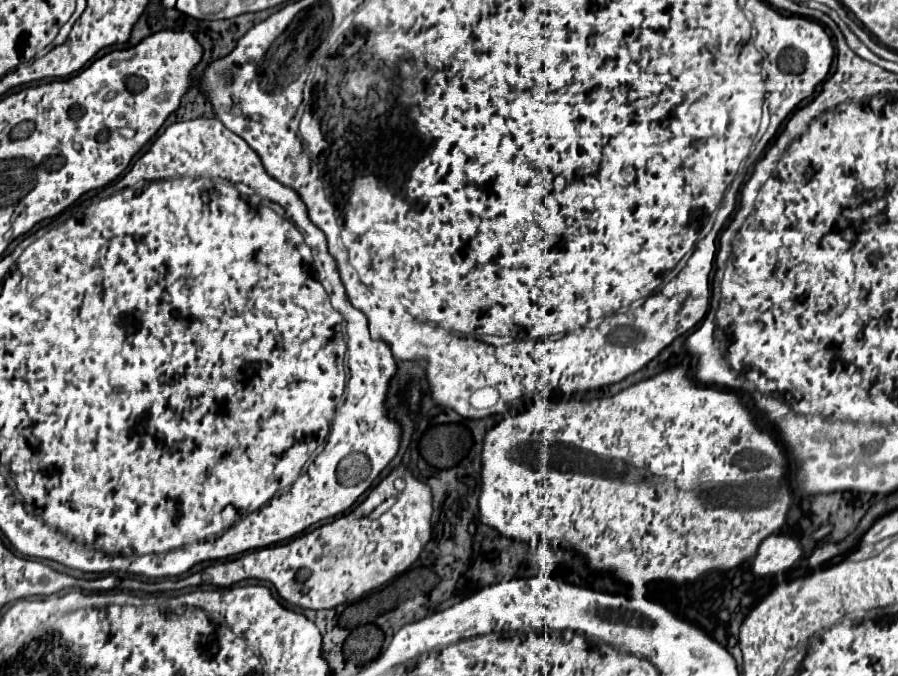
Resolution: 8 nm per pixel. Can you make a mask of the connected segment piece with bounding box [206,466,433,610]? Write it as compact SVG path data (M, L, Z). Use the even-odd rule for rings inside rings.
M399 466L349 514L281 546L253 550L235 560L216 562L206 569L208 582L226 588L247 578L267 580L285 602L309 610L329 610L347 602L359 602L363 596L381 590L387 582L409 570L421 556L431 538L431 500L431 488L419 482L405 466ZM301 568L311 570L307 582L297 582L295 578Z

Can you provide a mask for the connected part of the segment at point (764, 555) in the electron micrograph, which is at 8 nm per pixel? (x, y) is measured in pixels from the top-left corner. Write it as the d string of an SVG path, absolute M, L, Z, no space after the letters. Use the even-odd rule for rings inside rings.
M773 534L759 546L751 568L755 576L771 576L788 571L801 556L803 550L797 540L793 540L791 536Z

